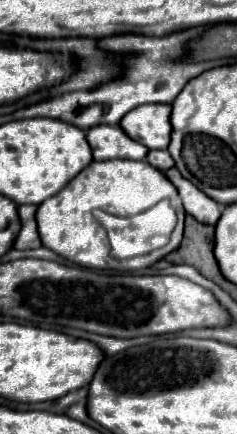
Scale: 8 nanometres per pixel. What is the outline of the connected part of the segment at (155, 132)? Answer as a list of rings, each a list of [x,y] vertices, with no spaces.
[[[146,104],[130,110],[122,120],[122,130],[146,148],[168,148],[170,142],[170,104]]]

